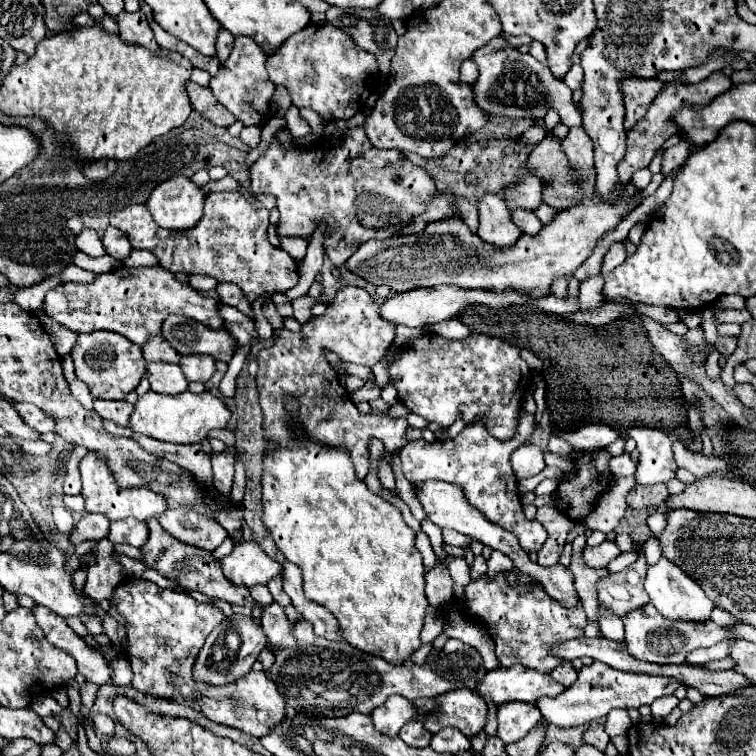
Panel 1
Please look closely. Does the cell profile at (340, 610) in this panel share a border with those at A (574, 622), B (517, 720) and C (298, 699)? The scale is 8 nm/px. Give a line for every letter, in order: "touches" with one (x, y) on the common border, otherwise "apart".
A: touches (424, 588)
B: apart
C: touches (374, 654)

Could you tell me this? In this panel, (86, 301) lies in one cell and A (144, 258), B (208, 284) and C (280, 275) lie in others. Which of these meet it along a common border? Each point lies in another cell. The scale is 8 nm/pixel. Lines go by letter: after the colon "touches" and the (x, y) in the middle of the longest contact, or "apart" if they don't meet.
A: touches (140, 266)
B: touches (193, 287)
C: touches (166, 268)

